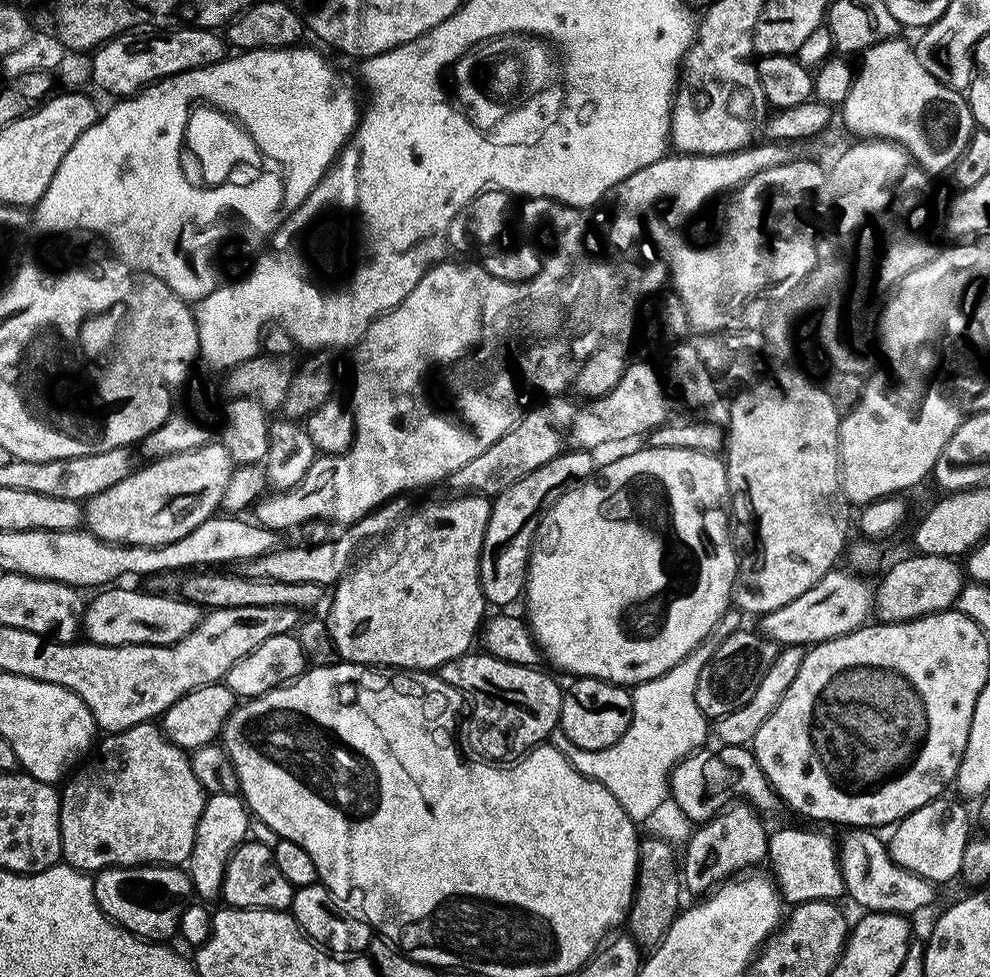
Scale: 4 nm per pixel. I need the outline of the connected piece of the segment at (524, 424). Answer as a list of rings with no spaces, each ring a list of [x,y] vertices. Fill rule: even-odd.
[[[561,394],[529,407],[518,423],[509,432],[502,434],[498,442],[494,442],[494,446],[478,454],[478,458],[466,462],[466,466],[451,476],[450,484],[456,487],[455,491],[494,498],[502,490],[514,486],[514,482],[538,470],[538,466],[546,466],[546,462],[560,455],[565,449],[568,428],[574,422],[578,409],[577,401],[567,400],[566,397],[567,395]]]

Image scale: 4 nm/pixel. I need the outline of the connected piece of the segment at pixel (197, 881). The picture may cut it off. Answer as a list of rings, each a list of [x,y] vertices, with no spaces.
[[[219,791],[205,799],[202,818],[198,818],[198,830],[194,834],[194,850],[186,865],[188,879],[192,881],[192,891],[201,901],[209,902],[221,895],[220,887],[228,860],[248,836],[249,823],[248,806],[239,795]]]

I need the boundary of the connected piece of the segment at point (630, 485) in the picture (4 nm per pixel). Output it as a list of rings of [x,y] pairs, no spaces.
[[[642,446],[637,452],[632,452],[629,456],[620,456],[617,460],[612,460],[604,469],[597,471],[595,474],[583,480],[582,483],[571,488],[566,494],[562,494],[549,506],[548,511],[540,518],[540,525],[536,527],[536,536],[532,540],[532,552],[528,556],[528,576],[524,579],[524,591],[522,593],[522,604],[528,607],[528,616],[526,615],[526,623],[531,631],[532,639],[536,642],[536,647],[540,649],[543,659],[549,660],[556,668],[561,668],[564,672],[573,672],[573,677],[593,676],[599,680],[606,680],[609,684],[618,684],[621,686],[635,686],[637,684],[645,684],[648,680],[658,678],[662,674],[666,674],[666,670],[670,670],[674,666],[678,666],[678,662],[682,662],[682,658],[686,658],[686,654],[690,654],[690,650],[694,650],[694,646],[698,646],[702,642],[702,638],[706,638],[706,634],[710,634],[710,630],[714,630],[714,626],[722,618],[724,612],[729,611],[730,605],[734,600],[734,589],[738,579],[736,573],[736,552],[732,549],[732,544],[728,541],[728,512],[724,509],[724,499],[729,499],[730,489],[728,486],[728,474],[726,464],[719,455],[711,456],[710,454],[700,453],[698,450],[690,449],[672,449],[672,448],[651,448]]]

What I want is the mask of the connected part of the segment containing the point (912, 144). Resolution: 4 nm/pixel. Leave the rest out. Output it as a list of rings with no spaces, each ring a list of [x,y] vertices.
[[[902,39],[884,40],[863,53],[864,62],[861,68],[857,69],[850,94],[846,94],[842,105],[844,124],[861,141],[880,140],[899,145],[912,156],[912,161],[925,174],[951,173],[962,158],[974,131],[967,99],[959,91],[934,78],[918,60],[913,45]]]

